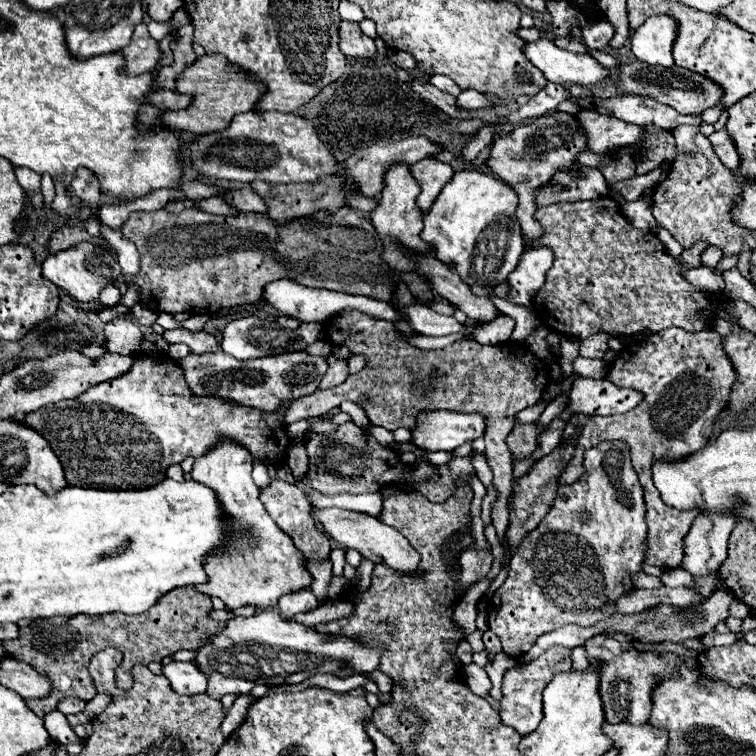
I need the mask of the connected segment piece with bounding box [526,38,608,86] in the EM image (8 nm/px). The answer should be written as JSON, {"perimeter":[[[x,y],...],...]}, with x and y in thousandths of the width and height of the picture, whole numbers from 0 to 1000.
{"perimeter":[[[717,50],[696,58],[698,79],[735,111],[786,111],[804,101],[804,93],[780,71],[759,71],[738,63],[730,53]]]}

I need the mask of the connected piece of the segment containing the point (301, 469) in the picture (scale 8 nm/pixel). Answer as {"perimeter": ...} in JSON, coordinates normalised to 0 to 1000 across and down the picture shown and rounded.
{"perimeter":[[[399,585],[397,587],[389,587],[381,595],[381,601],[378,601],[378,616],[386,622],[392,638],[399,630],[405,630],[405,624],[407,624],[407,601],[405,601],[405,593],[402,593]]]}

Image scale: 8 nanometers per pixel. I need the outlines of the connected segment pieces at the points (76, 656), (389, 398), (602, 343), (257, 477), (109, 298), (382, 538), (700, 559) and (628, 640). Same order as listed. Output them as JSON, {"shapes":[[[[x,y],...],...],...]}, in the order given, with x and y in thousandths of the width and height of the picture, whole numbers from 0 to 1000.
{"shapes":[[[[257,775],[230,778],[222,783],[206,802],[201,802],[193,812],[185,815],[164,815],[164,812],[143,812],[143,815],[82,815],[48,820],[26,831],[26,841],[21,847],[3,849],[11,868],[21,873],[37,876],[53,892],[69,899],[69,918],[63,923],[34,929],[45,942],[56,950],[74,937],[74,931],[87,921],[101,921],[108,926],[122,926],[127,921],[124,902],[116,892],[119,870],[143,857],[153,854],[164,862],[161,878],[153,884],[153,907],[159,913],[169,913],[175,907],[175,884],[180,878],[214,876],[214,870],[235,862],[235,860],[262,860],[267,857],[278,841],[286,841],[296,833],[296,823],[286,823],[278,817],[280,796],[275,788],[262,783]]],[[[463,407],[437,423],[429,444],[442,458],[460,458],[468,468],[481,468],[487,484],[474,495],[463,495],[450,511],[418,516],[413,524],[389,529],[378,542],[378,561],[423,550],[450,537],[455,529],[474,532],[489,561],[511,569],[548,566],[556,542],[582,540],[638,548],[643,556],[640,601],[653,624],[653,643],[661,651],[659,664],[651,669],[651,694],[663,716],[673,689],[671,660],[677,643],[677,601],[672,598],[669,577],[680,566],[680,550],[714,529],[717,519],[728,508],[728,484],[722,479],[717,484],[717,476],[712,476],[696,458],[680,455],[635,458],[627,450],[611,450],[585,463],[556,463],[534,452],[519,426]]],[[[788,442],[780,447],[772,447],[767,452],[767,463],[765,468],[772,474],[796,474],[799,466],[804,463],[804,442]]],[[[339,611],[336,624],[333,624],[333,632],[336,632],[336,638],[339,638],[339,643],[344,648],[349,648],[349,643],[354,643],[354,638],[360,635],[357,627],[354,627],[354,622],[352,622],[352,616],[347,616],[347,611]]],[[[143,378],[132,389],[132,399],[138,405],[156,405],[159,402],[159,394],[161,394],[161,389],[159,389],[159,384],[153,378]]],[[[415,672],[415,680],[421,683],[429,704],[439,714],[444,714],[447,720],[452,720],[458,725],[474,728],[481,738],[492,741],[495,746],[500,746],[505,741],[508,746],[513,746],[524,757],[534,757],[534,759],[548,759],[553,754],[553,743],[556,743],[553,730],[545,728],[545,722],[540,720],[540,714],[526,701],[521,701],[519,696],[511,696],[511,693],[500,690],[495,683],[487,683],[481,677],[452,675],[452,672],[431,672],[431,675],[418,675]]],[[[926,677],[913,704],[905,712],[907,735],[899,751],[910,754],[915,762],[934,762],[947,757],[960,741],[960,725],[966,704],[974,696],[974,677]]],[[[791,839],[780,844],[772,857],[778,862],[778,873],[794,873],[799,881],[791,886],[794,892],[794,921],[799,926],[802,955],[833,955],[852,958],[860,950],[862,939],[862,910],[873,905],[873,899],[896,897],[893,889],[899,878],[909,884],[922,881],[922,872],[907,870],[894,862],[865,862],[865,860],[844,860],[833,839]]]]}

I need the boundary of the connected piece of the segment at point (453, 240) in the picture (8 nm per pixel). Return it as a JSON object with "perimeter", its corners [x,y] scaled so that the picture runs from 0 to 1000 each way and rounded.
{"perimeter":[[[608,225],[601,230],[601,235],[585,249],[582,259],[561,286],[561,304],[558,317],[571,323],[577,328],[577,339],[593,349],[603,349],[603,360],[611,365],[611,370],[627,384],[632,392],[646,392],[653,386],[653,378],[659,378],[664,370],[672,368],[672,362],[685,352],[688,339],[693,333],[688,296],[683,291],[683,272],[685,272],[685,257],[683,251],[661,238],[659,233],[638,225]]]}

